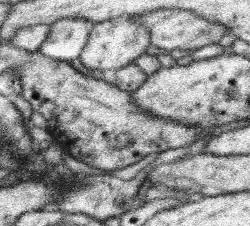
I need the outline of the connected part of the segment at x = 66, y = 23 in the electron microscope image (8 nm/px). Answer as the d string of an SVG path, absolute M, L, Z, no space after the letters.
M62 18L50 25L50 32L38 52L68 63L78 60L86 47L92 24L82 18Z

